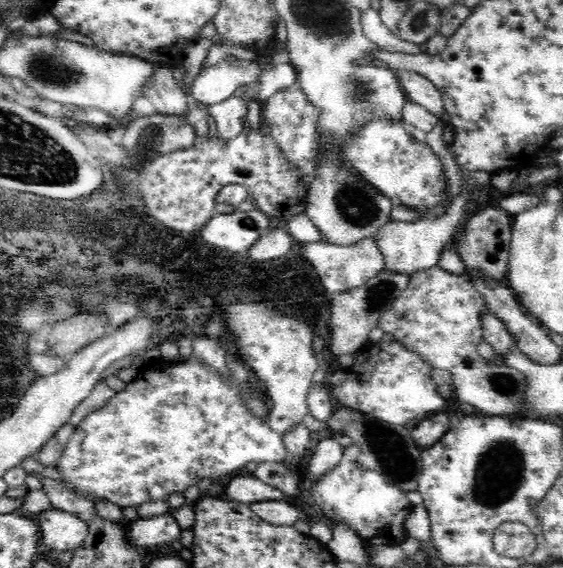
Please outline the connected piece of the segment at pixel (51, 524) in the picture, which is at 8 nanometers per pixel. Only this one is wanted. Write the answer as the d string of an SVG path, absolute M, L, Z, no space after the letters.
M50 507L34 516L40 533L40 545L46 550L74 552L87 537L88 523L70 512Z

